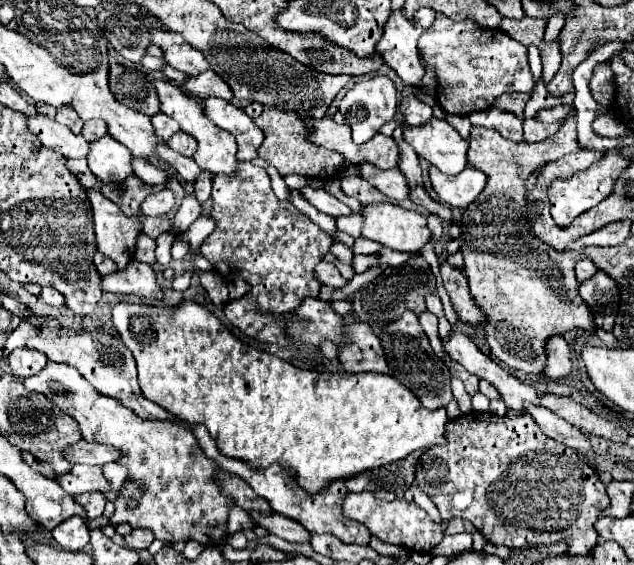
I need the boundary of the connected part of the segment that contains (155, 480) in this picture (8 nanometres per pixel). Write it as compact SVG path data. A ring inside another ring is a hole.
M47 362L41 374L25 378L23 384L29 392L45 394L57 408L73 416L87 442L115 446L123 452L121 464L127 464L129 478L133 478L135 484L125 486L115 500L115 514L111 516L113 526L127 522L133 528L149 528L155 538L165 544L195 540L203 546L219 546L225 542L227 508L233 500L219 492L219 486L213 482L217 466L213 460L205 458L195 436L187 428L163 420L139 418L115 398L99 394L73 366L67 364ZM137 484L143 484L145 490L141 492ZM129 498L137 500L137 508L131 510L127 506Z

